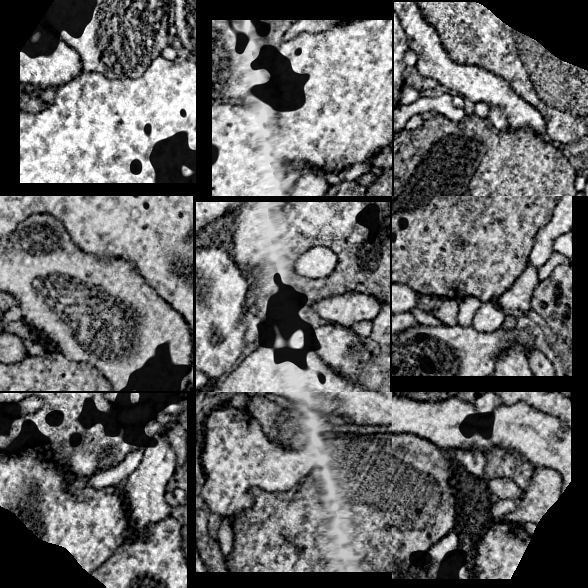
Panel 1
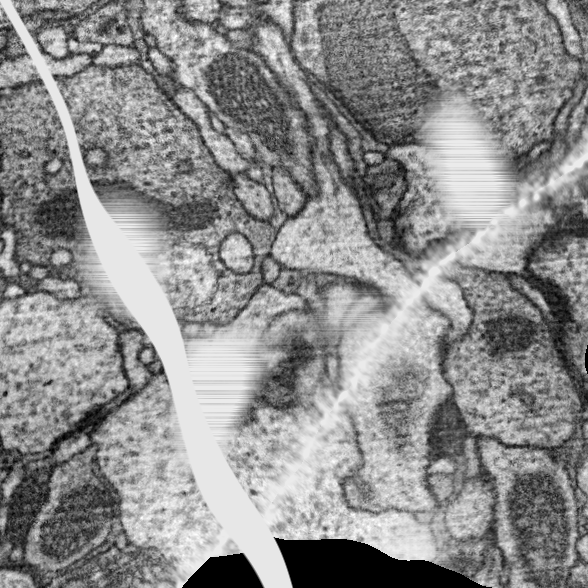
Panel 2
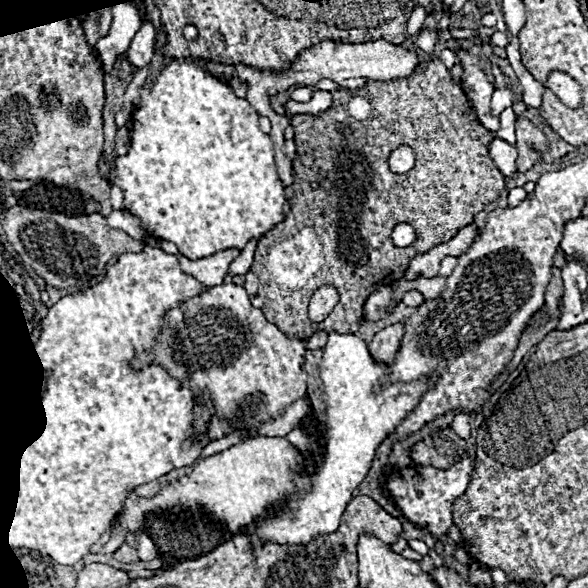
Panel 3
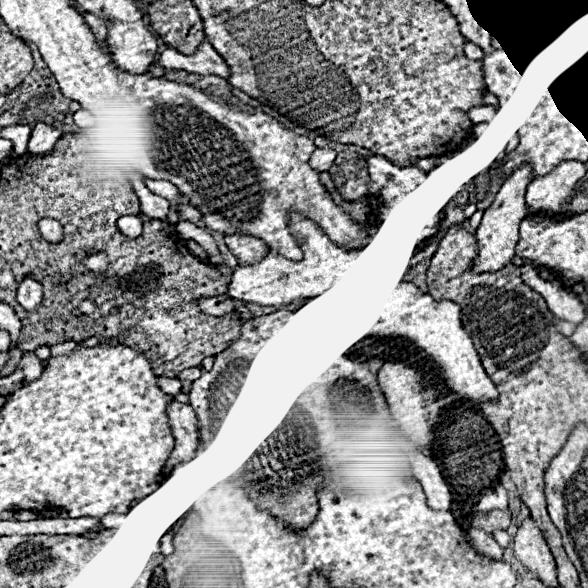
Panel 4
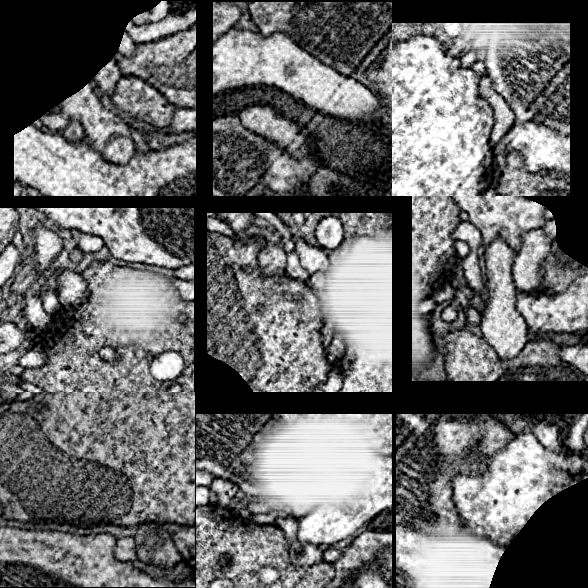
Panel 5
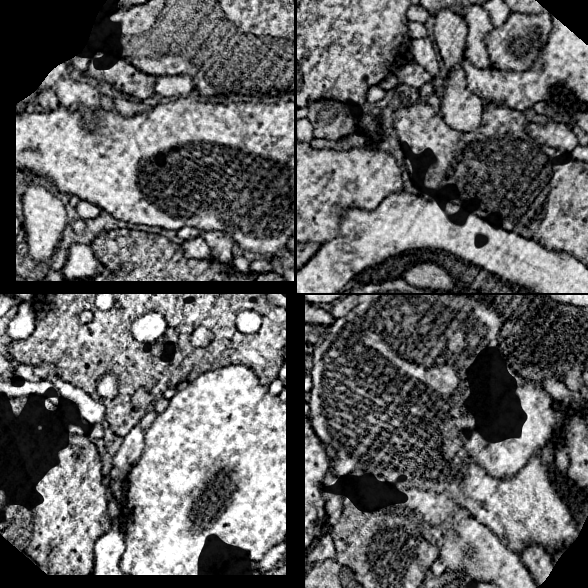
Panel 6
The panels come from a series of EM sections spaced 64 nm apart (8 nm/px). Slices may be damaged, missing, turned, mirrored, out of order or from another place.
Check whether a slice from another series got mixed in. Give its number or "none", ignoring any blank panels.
none

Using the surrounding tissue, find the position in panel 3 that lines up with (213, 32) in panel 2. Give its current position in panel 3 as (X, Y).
(550, 250)

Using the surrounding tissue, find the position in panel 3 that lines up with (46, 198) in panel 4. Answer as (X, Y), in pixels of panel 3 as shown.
(436, 157)

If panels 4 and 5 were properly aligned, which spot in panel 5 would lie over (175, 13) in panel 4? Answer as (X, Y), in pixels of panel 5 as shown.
(132, 93)

